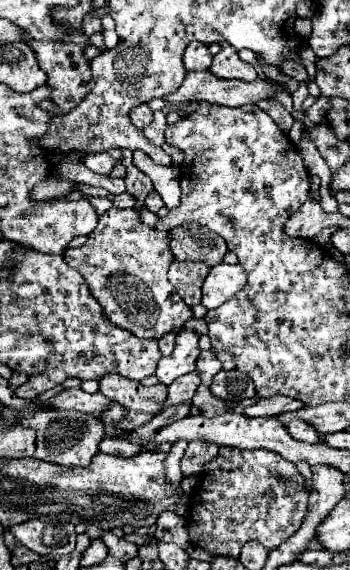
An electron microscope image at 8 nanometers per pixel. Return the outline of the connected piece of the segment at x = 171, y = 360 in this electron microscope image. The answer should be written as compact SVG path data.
M184 329L176 337L176 347L174 347L172 355L162 357L158 361L158 367L156 367L154 375L158 377L160 383L170 385L176 377L186 375L186 373L190 373L190 371L196 369L196 357L198 357L198 353L200 353L198 333L194 333L190 329Z

